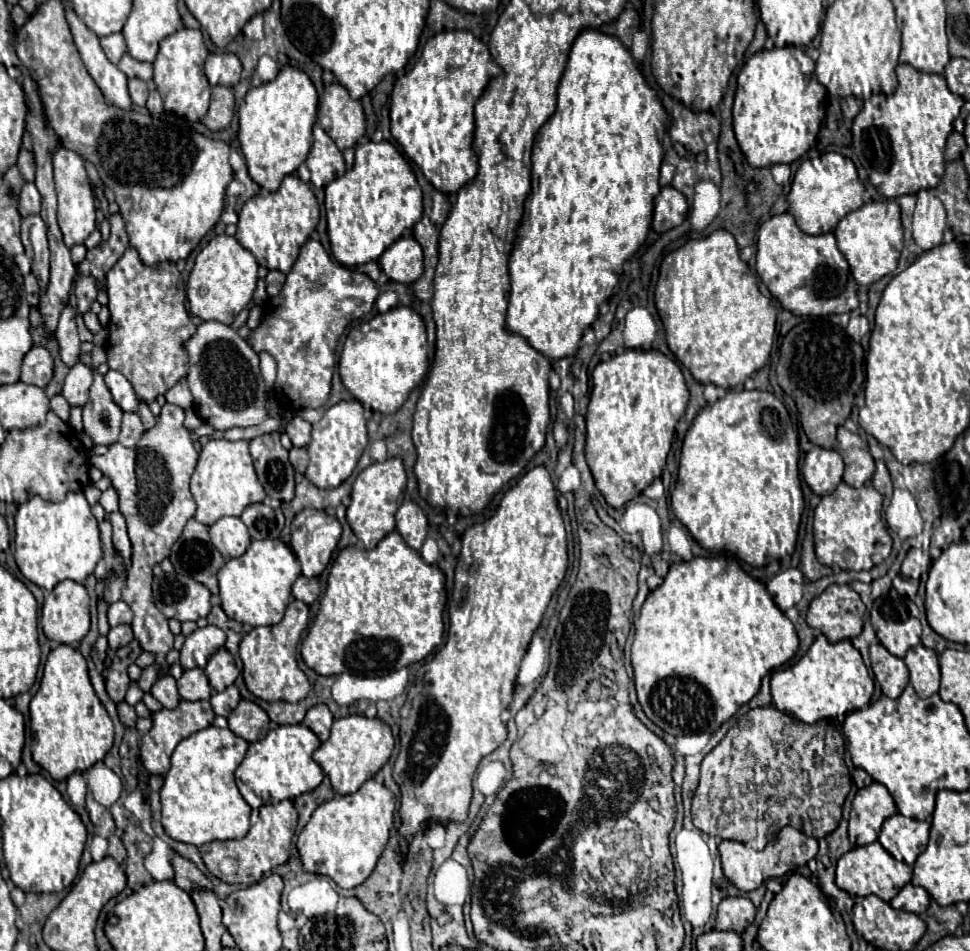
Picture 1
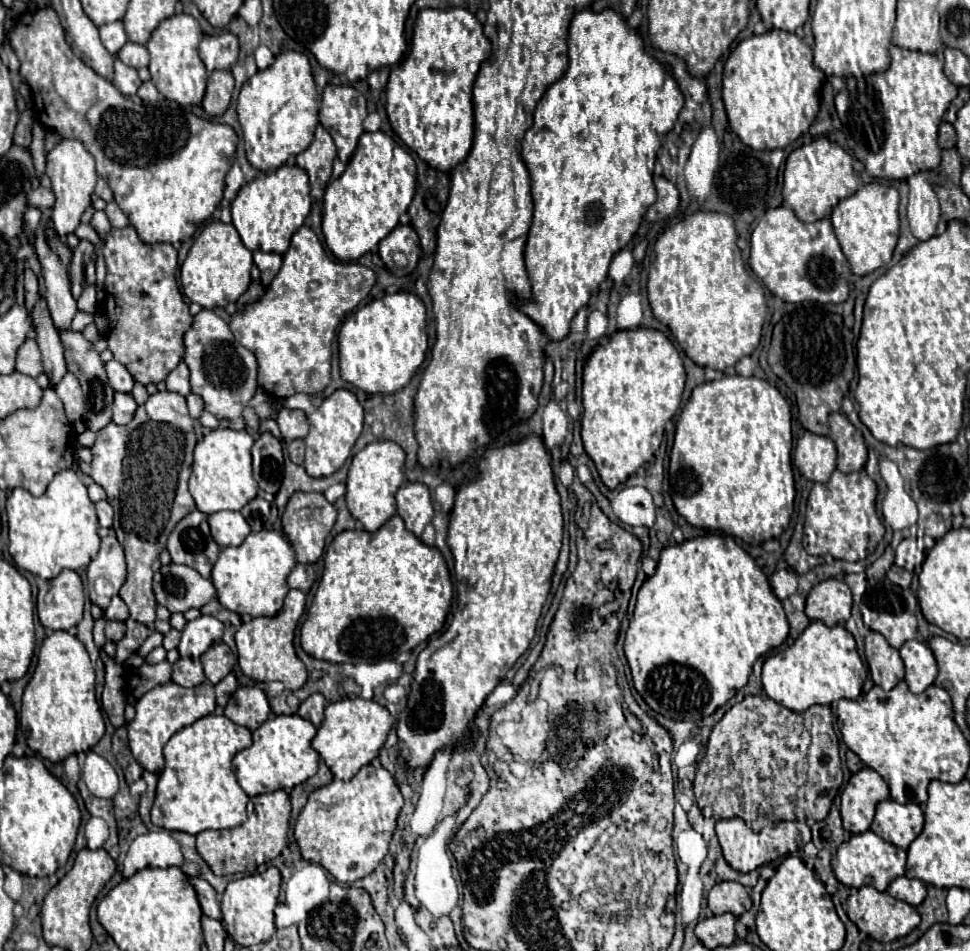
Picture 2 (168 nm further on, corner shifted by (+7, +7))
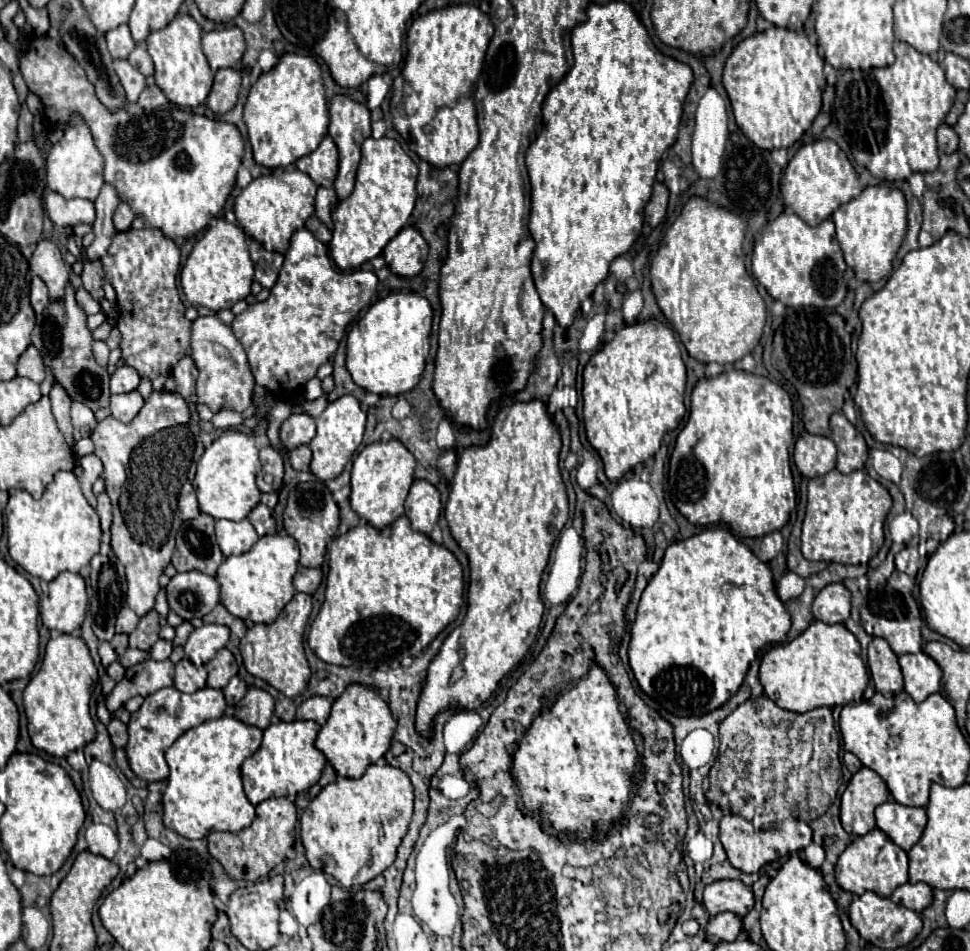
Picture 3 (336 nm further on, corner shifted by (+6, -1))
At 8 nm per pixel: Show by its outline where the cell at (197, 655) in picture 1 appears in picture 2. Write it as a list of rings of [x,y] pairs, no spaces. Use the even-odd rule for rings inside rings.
[[[201,615],[189,621],[181,631],[181,643],[177,647],[181,657],[201,657],[213,643],[221,641],[223,623],[211,615]]]

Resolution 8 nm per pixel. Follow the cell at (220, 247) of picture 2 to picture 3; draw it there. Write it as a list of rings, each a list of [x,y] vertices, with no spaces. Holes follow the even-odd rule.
[[[220,217],[206,227],[204,235],[188,255],[180,272],[180,286],[192,305],[204,305],[216,313],[220,309],[230,309],[240,299],[246,299],[251,293],[253,277],[254,263],[250,261],[244,231]]]

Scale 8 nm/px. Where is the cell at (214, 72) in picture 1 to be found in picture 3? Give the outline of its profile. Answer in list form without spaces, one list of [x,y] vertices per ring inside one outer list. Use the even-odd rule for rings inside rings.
[[[226,27],[204,33],[202,49],[204,55],[208,57],[212,71],[218,71],[222,67],[238,67],[246,51],[246,43],[238,27]]]

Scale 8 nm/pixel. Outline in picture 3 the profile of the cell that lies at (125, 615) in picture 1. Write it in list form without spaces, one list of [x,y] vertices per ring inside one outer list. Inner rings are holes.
[[[122,607],[122,611],[118,613],[116,619],[116,633],[132,633],[134,627],[138,625],[140,617],[130,609],[130,607]]]

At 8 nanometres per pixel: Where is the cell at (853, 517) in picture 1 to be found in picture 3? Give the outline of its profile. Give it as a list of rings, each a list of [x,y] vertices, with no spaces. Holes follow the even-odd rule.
[[[838,469],[808,483],[808,505],[802,525],[802,555],[810,561],[860,565],[868,563],[884,543],[884,521],[892,497],[864,469],[842,475]]]

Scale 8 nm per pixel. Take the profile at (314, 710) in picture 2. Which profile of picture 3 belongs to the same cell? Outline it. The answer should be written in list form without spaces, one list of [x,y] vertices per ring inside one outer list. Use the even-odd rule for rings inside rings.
[[[314,695],[306,701],[302,701],[302,705],[296,711],[296,719],[310,719],[310,721],[316,721],[318,725],[324,725],[330,715],[330,707],[332,707],[330,697]]]

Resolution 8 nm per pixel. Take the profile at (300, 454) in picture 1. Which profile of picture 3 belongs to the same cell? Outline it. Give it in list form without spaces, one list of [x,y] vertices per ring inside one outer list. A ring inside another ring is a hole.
[[[300,445],[290,451],[290,463],[296,471],[308,471],[310,461],[312,461],[312,451],[308,445]]]

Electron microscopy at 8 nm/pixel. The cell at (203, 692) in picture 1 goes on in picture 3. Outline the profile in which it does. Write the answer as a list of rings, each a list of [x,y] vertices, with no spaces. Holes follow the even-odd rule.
[[[180,659],[176,663],[176,673],[174,673],[174,687],[182,693],[194,693],[202,687],[206,687],[206,669],[196,667],[190,663],[190,659]]]

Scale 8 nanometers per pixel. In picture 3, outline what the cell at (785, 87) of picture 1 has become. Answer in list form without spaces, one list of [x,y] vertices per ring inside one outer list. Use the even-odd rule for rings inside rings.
[[[770,27],[740,41],[726,59],[722,83],[742,133],[762,149],[794,145],[810,129],[822,106],[826,77],[816,45],[804,33]]]

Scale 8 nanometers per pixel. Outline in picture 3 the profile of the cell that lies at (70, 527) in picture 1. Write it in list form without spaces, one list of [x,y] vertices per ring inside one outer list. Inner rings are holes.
[[[58,471],[42,499],[34,499],[22,489],[12,491],[4,513],[8,519],[10,557],[30,575],[44,581],[52,581],[62,571],[78,573],[100,549],[100,519],[82,495],[74,473]]]

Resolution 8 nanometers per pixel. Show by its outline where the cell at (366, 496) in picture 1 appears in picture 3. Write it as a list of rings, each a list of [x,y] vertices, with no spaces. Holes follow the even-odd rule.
[[[398,439],[376,441],[366,445],[352,465],[352,509],[364,517],[376,529],[388,527],[394,519],[404,515],[404,501],[414,483],[414,467],[416,459]]]

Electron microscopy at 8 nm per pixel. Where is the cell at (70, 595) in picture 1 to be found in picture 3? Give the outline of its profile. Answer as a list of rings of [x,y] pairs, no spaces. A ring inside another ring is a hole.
[[[64,571],[48,583],[48,597],[40,601],[40,617],[50,631],[72,633],[82,625],[86,607],[88,597],[82,575]]]

